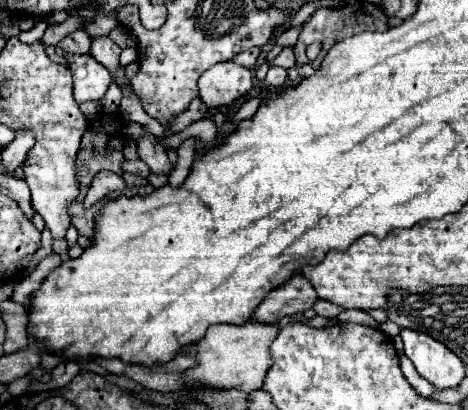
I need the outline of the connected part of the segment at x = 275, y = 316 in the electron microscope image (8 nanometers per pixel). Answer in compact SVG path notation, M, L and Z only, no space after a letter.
M296 273L288 283L274 289L256 309L252 319L262 323L276 323L278 319L294 313L304 313L312 309L318 295L314 293L312 283L302 275Z

